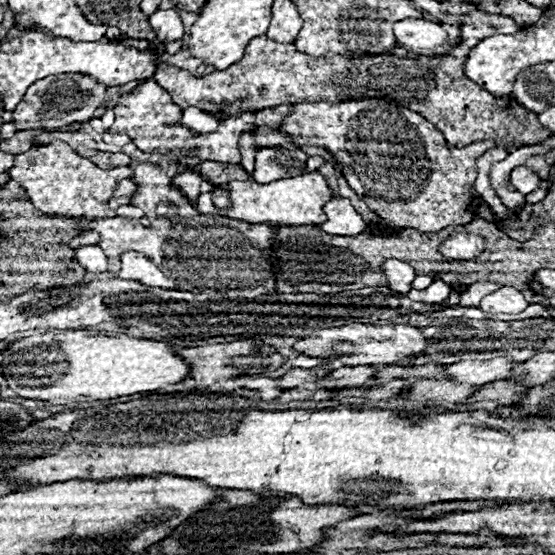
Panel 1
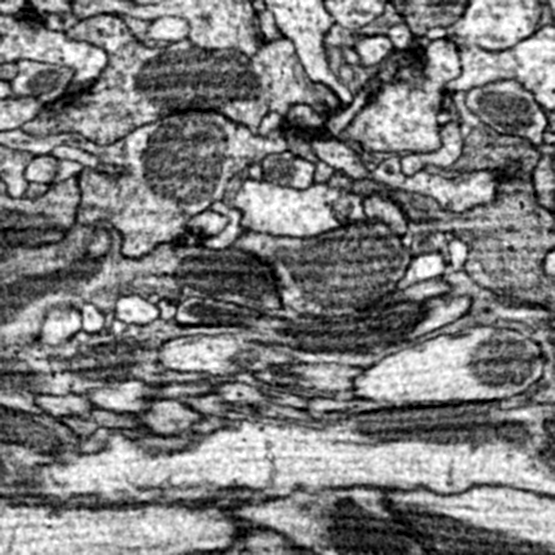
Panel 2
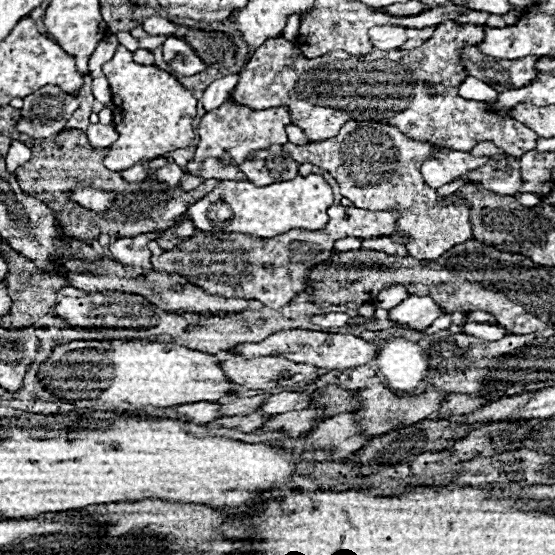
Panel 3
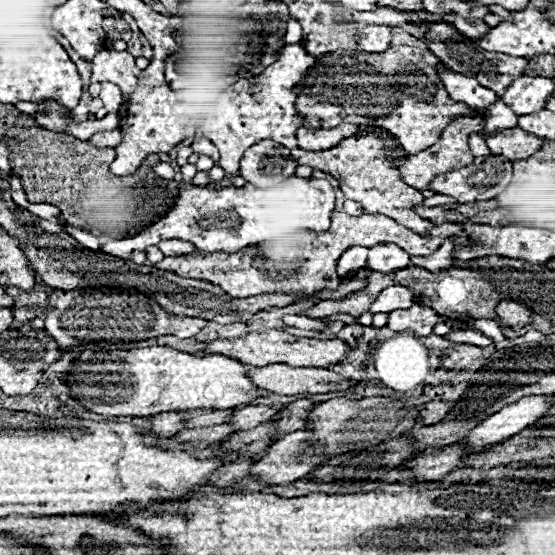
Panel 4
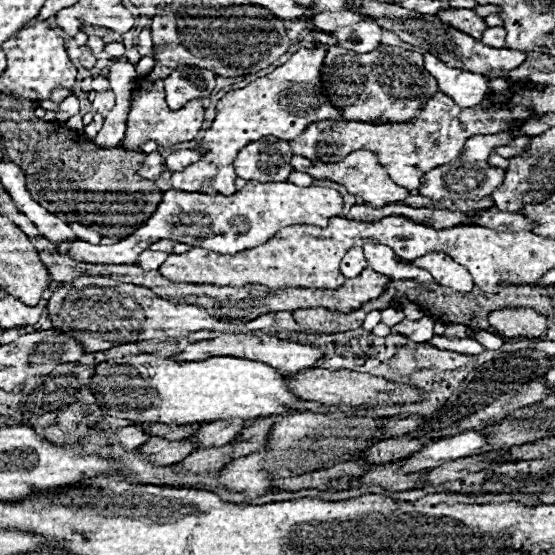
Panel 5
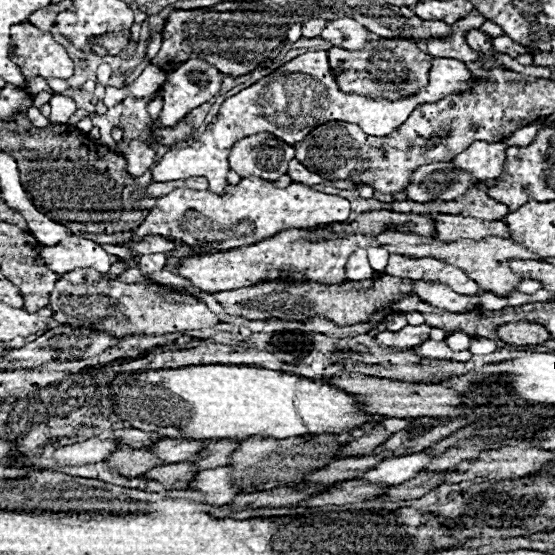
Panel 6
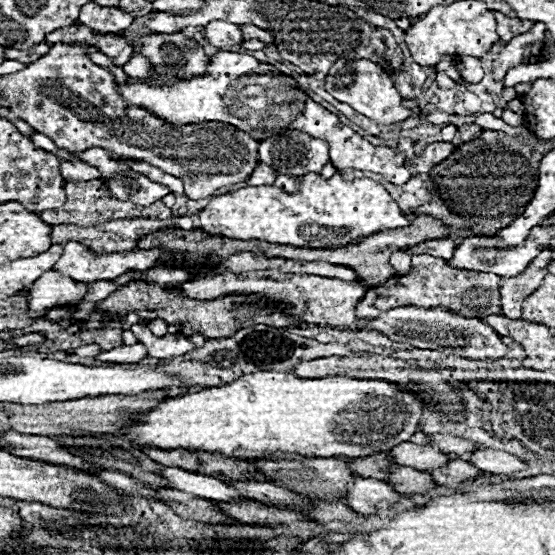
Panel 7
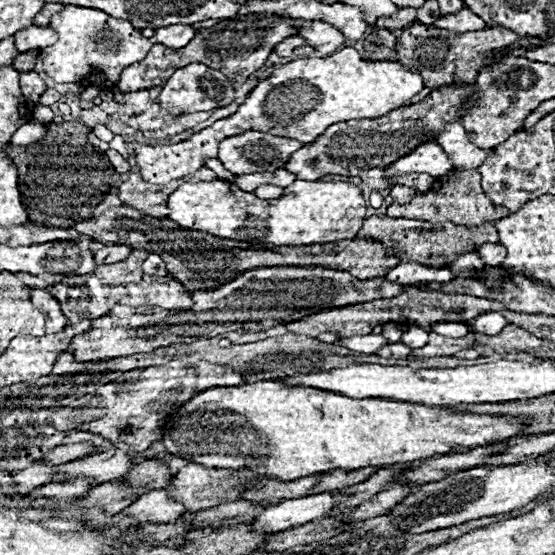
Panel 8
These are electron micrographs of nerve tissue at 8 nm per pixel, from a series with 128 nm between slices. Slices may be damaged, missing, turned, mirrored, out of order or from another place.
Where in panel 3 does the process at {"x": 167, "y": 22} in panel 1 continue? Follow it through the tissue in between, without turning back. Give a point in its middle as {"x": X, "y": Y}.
{"x": 181, "y": 57}

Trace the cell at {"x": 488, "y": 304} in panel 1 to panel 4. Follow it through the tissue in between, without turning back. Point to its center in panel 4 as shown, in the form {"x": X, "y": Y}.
{"x": 461, "y": 337}

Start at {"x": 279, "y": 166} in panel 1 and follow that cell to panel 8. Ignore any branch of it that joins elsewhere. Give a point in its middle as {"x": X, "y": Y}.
{"x": 254, "y": 152}

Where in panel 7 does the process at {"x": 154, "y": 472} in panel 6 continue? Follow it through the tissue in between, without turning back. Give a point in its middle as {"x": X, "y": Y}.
{"x": 407, "y": 481}

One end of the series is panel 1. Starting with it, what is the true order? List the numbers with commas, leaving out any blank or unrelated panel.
1, 2, 3, 4, 5, 6, 7, 8

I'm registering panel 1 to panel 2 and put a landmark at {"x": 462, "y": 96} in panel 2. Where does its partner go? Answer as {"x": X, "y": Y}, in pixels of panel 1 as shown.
{"x": 91, "y": 97}

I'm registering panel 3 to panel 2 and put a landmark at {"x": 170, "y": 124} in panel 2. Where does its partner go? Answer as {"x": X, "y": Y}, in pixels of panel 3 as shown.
{"x": 394, "y": 126}

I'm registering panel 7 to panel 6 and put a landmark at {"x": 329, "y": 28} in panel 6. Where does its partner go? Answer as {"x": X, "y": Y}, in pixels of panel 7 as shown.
{"x": 225, "y": 28}

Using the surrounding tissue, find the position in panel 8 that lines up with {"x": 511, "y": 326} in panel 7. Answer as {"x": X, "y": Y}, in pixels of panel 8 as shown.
{"x": 47, "y": 331}

